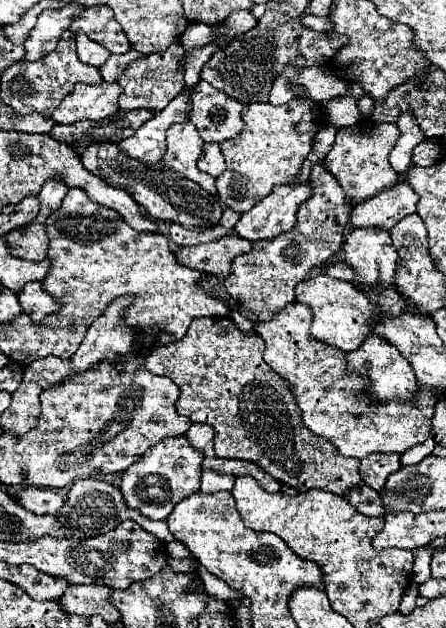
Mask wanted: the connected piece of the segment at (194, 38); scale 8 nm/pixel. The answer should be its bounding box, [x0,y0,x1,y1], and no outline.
[181,24,215,50]

